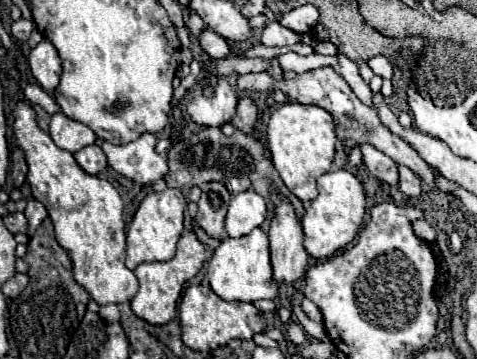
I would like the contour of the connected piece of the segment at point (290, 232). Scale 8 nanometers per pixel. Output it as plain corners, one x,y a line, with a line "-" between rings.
279,195
275,197
275,217
269,229
269,247
271,247
271,267
275,283
293,285
307,265
307,251
303,249
303,231
301,223
295,217
295,211

